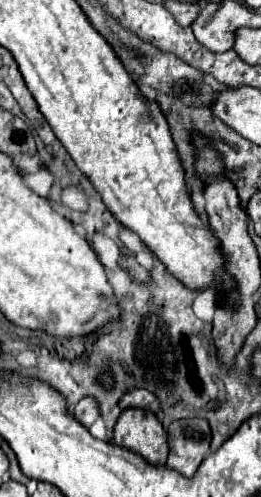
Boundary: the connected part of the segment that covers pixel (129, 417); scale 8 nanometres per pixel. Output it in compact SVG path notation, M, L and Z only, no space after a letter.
M126 408L120 414L120 418L114 426L114 442L122 448L128 448L128 450L140 454L146 462L150 462L154 466L164 466L164 462L168 458L168 438L166 438L166 432L164 432L160 420L152 412L146 412L140 408Z

